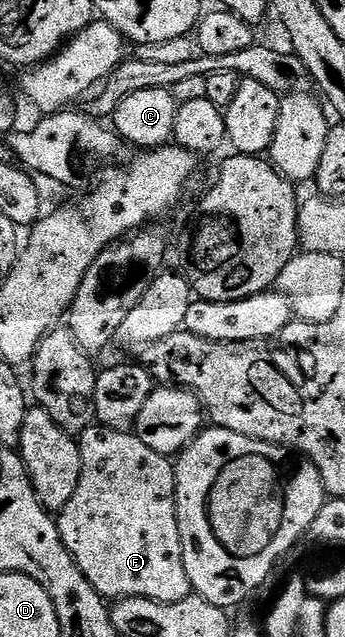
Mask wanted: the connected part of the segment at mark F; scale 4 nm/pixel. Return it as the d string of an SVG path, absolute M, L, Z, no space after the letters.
M90 426L78 435L81 452L81 476L69 504L58 511L57 521L65 548L85 572L89 584L102 598L148 598L154 602L176 602L192 597L191 581L185 572L181 532L175 511L175 468L166 454L158 454L138 434Z

